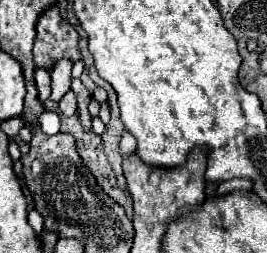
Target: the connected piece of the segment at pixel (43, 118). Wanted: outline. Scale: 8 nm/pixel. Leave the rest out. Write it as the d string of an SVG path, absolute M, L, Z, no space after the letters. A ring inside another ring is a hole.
M44 111L38 119L38 125L47 135L55 135L60 132L60 116L53 111Z

